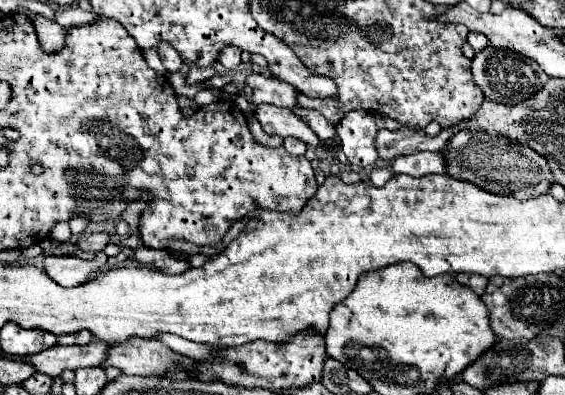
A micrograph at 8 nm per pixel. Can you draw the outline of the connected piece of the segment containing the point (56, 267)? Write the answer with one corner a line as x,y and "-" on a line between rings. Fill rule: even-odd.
99,253
91,261
73,255
45,255
43,271
61,287
77,287
79,283
85,283
95,277
105,267
105,263
105,253

